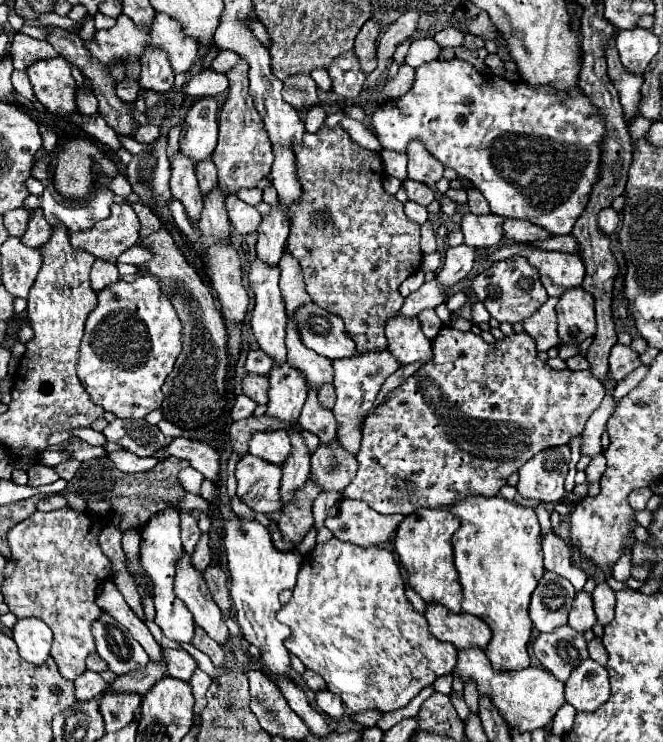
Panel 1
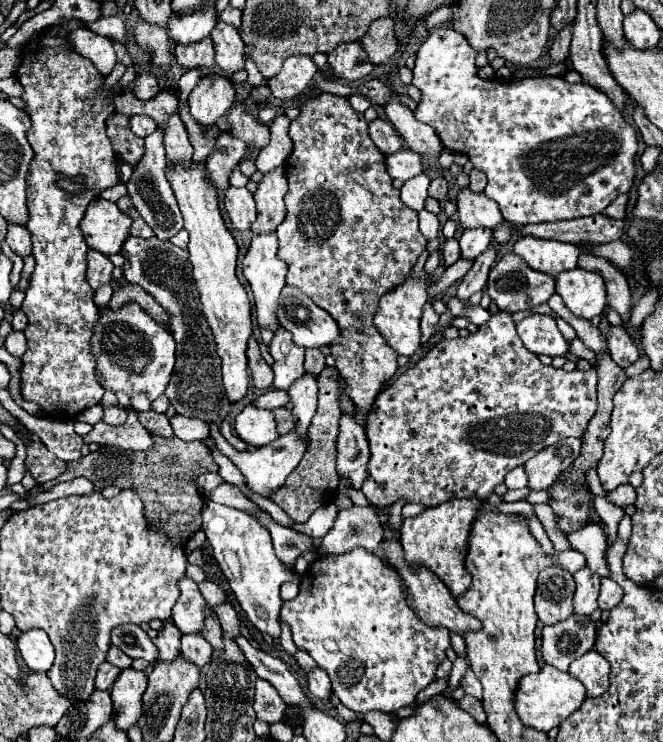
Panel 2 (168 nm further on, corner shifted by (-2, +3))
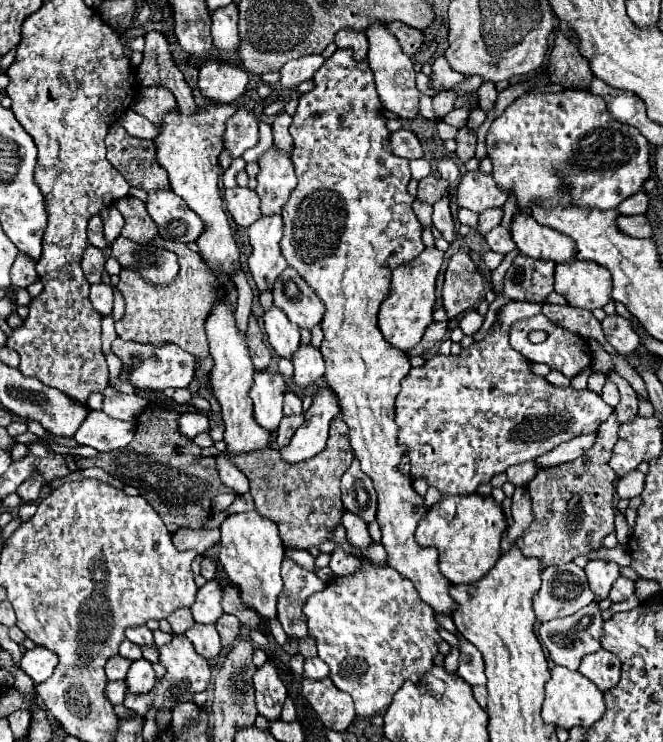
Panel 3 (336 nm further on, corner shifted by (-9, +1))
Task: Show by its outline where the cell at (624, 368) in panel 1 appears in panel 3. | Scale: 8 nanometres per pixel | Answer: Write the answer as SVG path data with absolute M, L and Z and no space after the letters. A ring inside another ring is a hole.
M615 315L615 317L605 317L601 321L603 325L603 331L605 331L605 339L611 343L611 347L623 355L623 357L629 357L637 345L639 345L639 335L633 331L633 327L629 325L629 321L621 315Z

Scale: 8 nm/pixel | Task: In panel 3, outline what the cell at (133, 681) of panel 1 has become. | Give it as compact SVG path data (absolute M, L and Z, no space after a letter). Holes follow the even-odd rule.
M181 609L181 611L175 611L173 615L169 615L167 619L171 623L171 629L173 629L173 635L183 635L187 629L191 629L195 623L193 623L193 617L191 617L191 611L189 609Z

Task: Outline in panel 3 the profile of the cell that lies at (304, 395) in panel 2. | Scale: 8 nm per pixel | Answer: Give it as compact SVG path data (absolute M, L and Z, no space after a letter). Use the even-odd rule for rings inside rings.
M301 345L301 351L297 351L297 355L293 355L293 365L295 365L293 381L301 389L317 387L317 383L325 375L323 355L319 349L315 349L311 345Z

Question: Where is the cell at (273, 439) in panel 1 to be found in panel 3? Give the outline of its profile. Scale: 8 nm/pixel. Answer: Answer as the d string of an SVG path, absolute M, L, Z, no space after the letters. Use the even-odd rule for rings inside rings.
M273 371L255 373L255 383L249 391L249 397L253 399L255 407L253 417L269 433L275 433L279 421L283 419L283 395L285 395L285 381L279 373Z

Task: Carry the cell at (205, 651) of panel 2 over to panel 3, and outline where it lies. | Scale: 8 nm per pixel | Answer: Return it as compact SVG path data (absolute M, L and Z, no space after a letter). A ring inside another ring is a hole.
M193 625L185 637L193 643L197 655L209 659L217 659L223 651L221 641L219 641L219 633L215 629L215 625Z

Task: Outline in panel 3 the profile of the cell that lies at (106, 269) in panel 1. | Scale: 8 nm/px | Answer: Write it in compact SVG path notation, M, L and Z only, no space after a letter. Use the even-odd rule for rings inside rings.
M89 245L85 249L81 267L83 267L83 273L85 273L89 283L101 283L103 271L105 271L105 255L103 255L103 251L93 247L93 245Z

